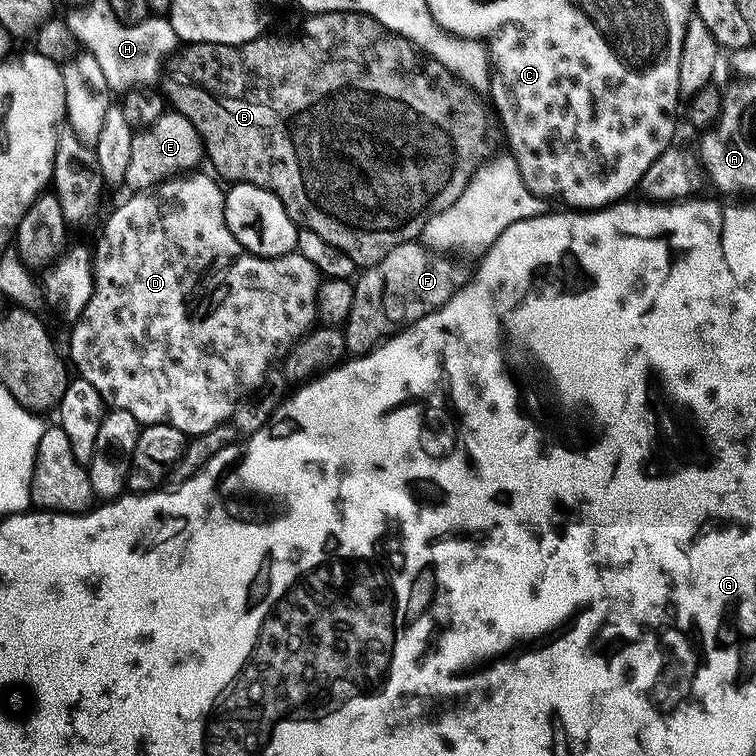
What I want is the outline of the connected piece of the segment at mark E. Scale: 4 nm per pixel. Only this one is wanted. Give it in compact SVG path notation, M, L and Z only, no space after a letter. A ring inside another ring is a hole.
M165 110L152 124L143 125L133 131L130 142L130 163L126 165L126 178L123 183L132 190L147 190L172 176L187 174L202 160L203 145L198 130L181 112Z

